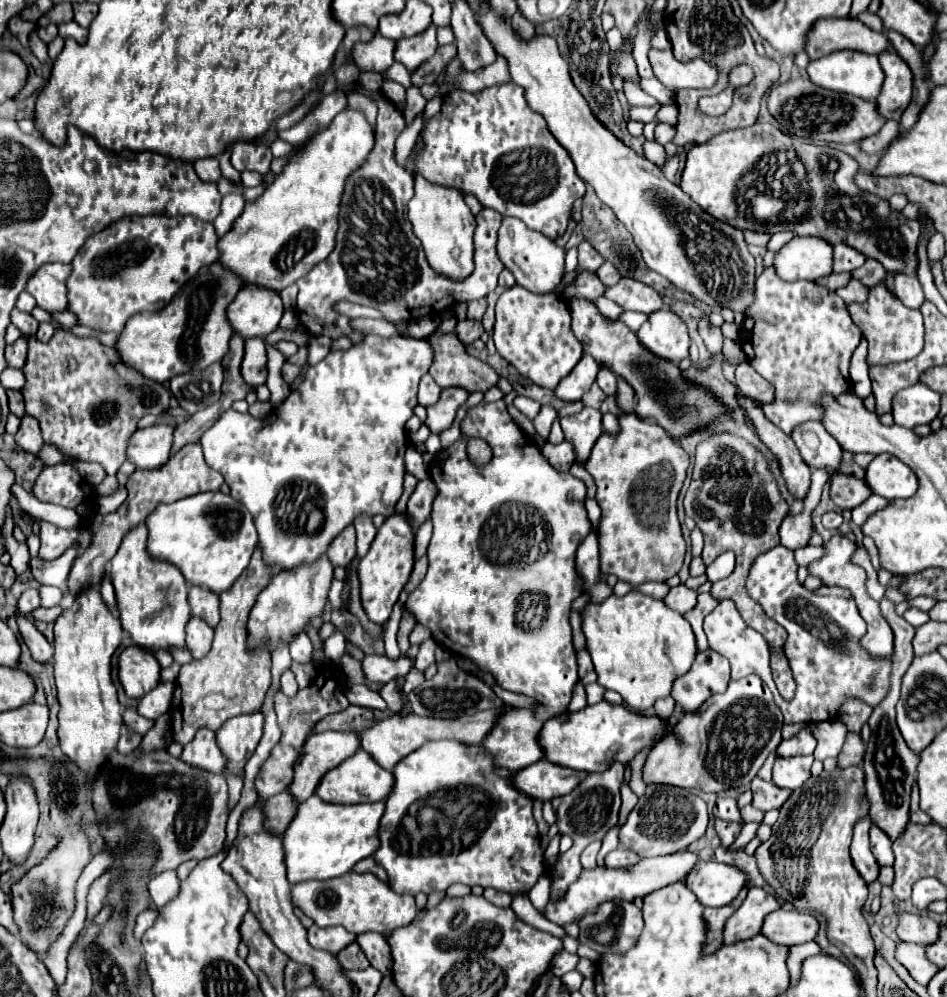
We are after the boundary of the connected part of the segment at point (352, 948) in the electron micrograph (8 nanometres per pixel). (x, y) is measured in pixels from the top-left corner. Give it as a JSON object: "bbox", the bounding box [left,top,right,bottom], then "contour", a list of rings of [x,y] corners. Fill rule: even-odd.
{"bbox":[338,942,370,970],"contour":[[[352,942],[348,948],[338,952],[338,960],[340,960],[342,968],[346,968],[346,970],[364,970],[370,966],[370,962],[366,960],[366,956],[362,954],[362,950],[356,942]]]}

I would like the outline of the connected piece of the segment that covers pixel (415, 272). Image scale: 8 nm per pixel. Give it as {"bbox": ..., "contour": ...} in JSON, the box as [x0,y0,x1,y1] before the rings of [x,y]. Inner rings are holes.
{"bbox":[296,82,504,344],"contour":[[[356,82],[354,92],[358,94],[368,94],[376,106],[378,106],[378,122],[376,122],[376,144],[368,156],[368,160],[346,180],[344,186],[344,196],[340,202],[340,216],[338,216],[338,234],[336,234],[336,248],[332,250],[332,254],[328,256],[328,260],[322,260],[320,264],[316,264],[306,276],[302,276],[296,284],[298,284],[298,304],[296,304],[296,314],[300,324],[306,328],[306,332],[314,334],[314,336],[330,336],[330,338],[340,338],[340,336],[350,336],[354,344],[358,344],[364,334],[362,332],[354,332],[350,328],[350,318],[340,316],[338,312],[332,310],[332,306],[338,300],[348,300],[348,302],[356,302],[362,306],[372,306],[378,308],[388,322],[410,322],[416,318],[424,318],[424,316],[440,316],[442,312],[446,312],[452,304],[458,304],[462,300],[478,300],[484,298],[486,294],[490,294],[496,284],[498,284],[498,276],[504,270],[504,264],[496,252],[496,236],[500,230],[500,220],[502,216],[498,212],[492,212],[492,208],[482,208],[480,214],[476,216],[476,232],[474,232],[474,272],[470,278],[462,280],[462,282],[454,282],[448,280],[440,274],[436,274],[434,270],[428,268],[424,250],[420,240],[414,236],[412,226],[406,222],[406,204],[410,202],[412,194],[414,194],[414,178],[412,174],[408,174],[404,168],[400,168],[394,160],[394,142],[398,138],[398,134],[404,130],[406,122],[402,112],[396,108],[396,104],[392,104],[380,90],[366,90],[364,86],[360,86]]]}

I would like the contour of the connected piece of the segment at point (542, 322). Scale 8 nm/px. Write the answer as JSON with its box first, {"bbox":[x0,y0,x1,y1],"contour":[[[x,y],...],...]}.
{"bbox":[494,284,584,388],"contour":[[[518,284],[504,290],[496,304],[494,344],[498,354],[514,366],[520,376],[542,388],[556,388],[556,384],[572,372],[584,354],[582,344],[572,336],[572,318],[568,304],[558,294],[534,294],[526,292]]]}

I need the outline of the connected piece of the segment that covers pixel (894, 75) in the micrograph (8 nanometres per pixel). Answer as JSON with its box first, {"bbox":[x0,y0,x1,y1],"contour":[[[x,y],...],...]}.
{"bbox":[876,52,912,120],"contour":[[[882,52],[882,70],[886,74],[882,90],[876,98],[876,106],[886,120],[900,120],[904,108],[910,104],[912,94],[912,72],[908,64],[896,52]]]}

